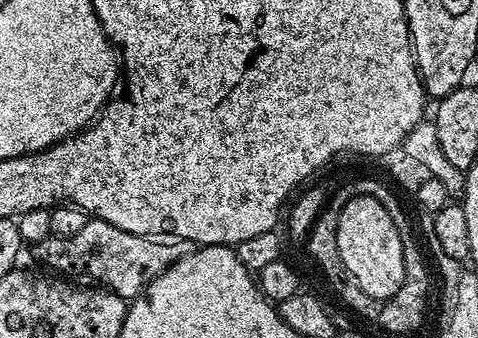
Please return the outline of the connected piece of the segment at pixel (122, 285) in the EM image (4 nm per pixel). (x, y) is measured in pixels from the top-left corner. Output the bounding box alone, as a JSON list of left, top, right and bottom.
[32,217,195,300]

